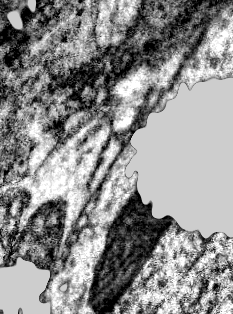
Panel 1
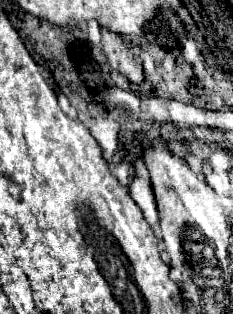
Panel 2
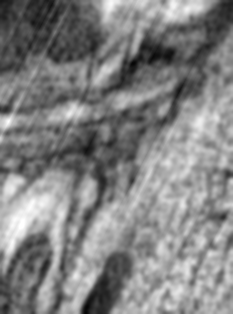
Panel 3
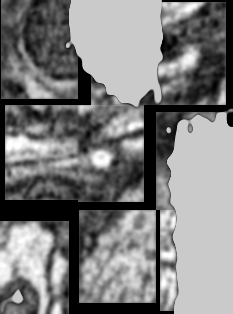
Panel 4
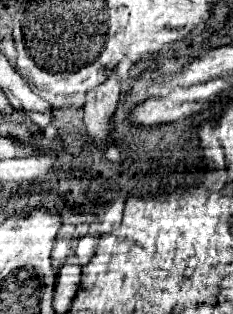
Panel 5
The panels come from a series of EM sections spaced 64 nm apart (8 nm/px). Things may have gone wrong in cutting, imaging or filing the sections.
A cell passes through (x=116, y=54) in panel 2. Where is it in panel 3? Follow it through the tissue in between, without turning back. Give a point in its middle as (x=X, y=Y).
(x=100, y=75)

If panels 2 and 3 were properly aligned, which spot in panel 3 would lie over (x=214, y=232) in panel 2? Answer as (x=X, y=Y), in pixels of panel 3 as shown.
(x=18, y=232)

